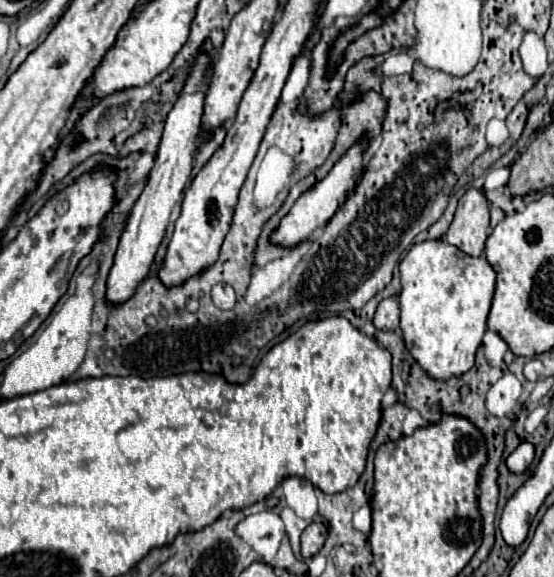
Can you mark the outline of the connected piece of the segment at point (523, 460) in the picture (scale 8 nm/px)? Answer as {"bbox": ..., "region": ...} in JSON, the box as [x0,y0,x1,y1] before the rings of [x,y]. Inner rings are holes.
{"bbox":[506,443,534,473],"region":[[[522,443],[522,445],[506,459],[506,465],[508,465],[512,471],[522,473],[522,471],[526,471],[526,467],[530,465],[532,457],[534,457],[534,447],[532,447],[530,443]]]}

